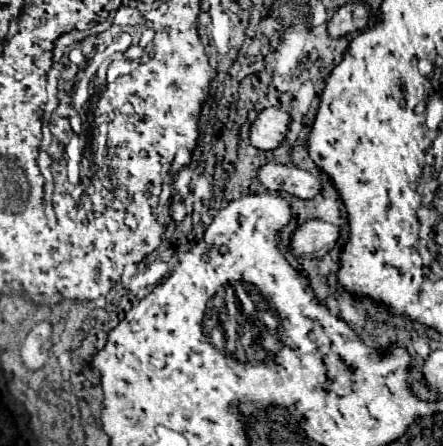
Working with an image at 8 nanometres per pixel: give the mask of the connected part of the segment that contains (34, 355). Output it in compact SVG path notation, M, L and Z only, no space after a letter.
M41 322L37 324L25 338L23 346L21 346L21 358L25 362L27 368L37 370L45 364L47 356L49 356L49 348L51 348L51 324L49 322Z

